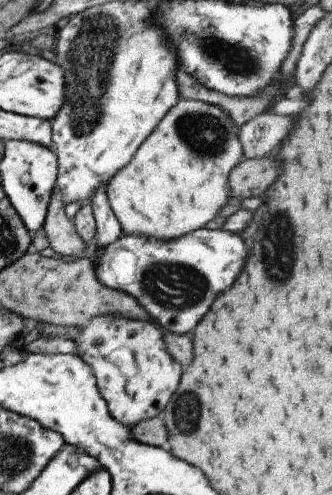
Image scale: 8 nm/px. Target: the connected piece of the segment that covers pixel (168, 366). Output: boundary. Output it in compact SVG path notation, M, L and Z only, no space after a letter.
M99 315L91 317L89 324L78 332L73 340L75 355L79 355L91 367L100 395L116 421L133 428L165 410L179 386L183 370L166 347L165 331L153 320Z

